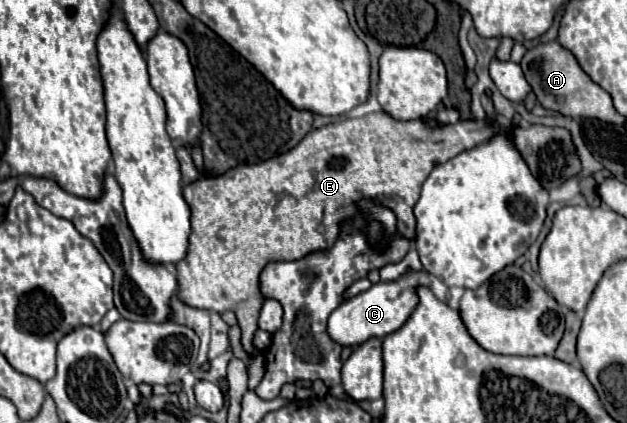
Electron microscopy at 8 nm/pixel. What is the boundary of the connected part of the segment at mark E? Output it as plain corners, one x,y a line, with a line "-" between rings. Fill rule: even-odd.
375,112
311,130
293,150
265,162
237,166
223,176
200,177
195,184
185,186
183,194
191,206
191,234
187,258
177,264
179,298
193,308
215,312
233,310
243,332
243,346
251,354
255,350
251,340
265,302
265,296
259,290
259,274
269,262
299,260
311,252
329,250
341,234
341,222
349,222
357,216
359,200
373,200
375,204
393,210
399,236
415,240
413,206
429,172
437,164
491,140
503,128
505,126
499,120
491,120
489,116
439,126
435,118
395,120
387,112

